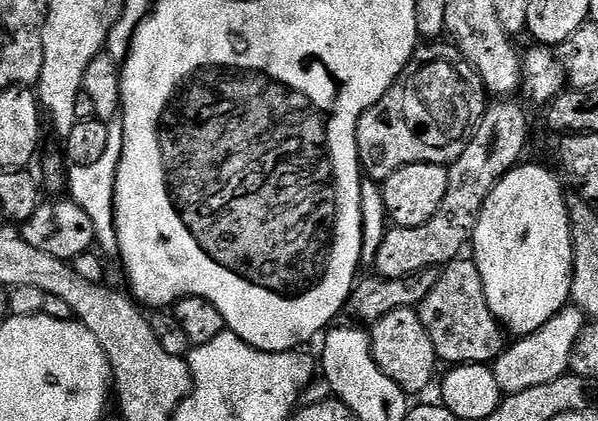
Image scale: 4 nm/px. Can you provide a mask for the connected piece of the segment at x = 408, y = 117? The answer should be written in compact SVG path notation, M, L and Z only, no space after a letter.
M426 43L415 49L414 56L404 67L401 75L394 80L394 86L388 90L380 100L372 106L368 111L362 113L356 126L356 143L358 144L358 164L362 166L362 172L371 181L379 183L386 181L388 175L392 175L396 171L400 171L400 167L408 167L412 163L432 163L433 165L449 166L466 149L466 143L470 140L475 128L476 122L479 120L480 114L483 112L482 97L484 98L484 90L482 88L482 80L480 75L467 63L464 55L452 43L446 45L438 45L442 43Z

